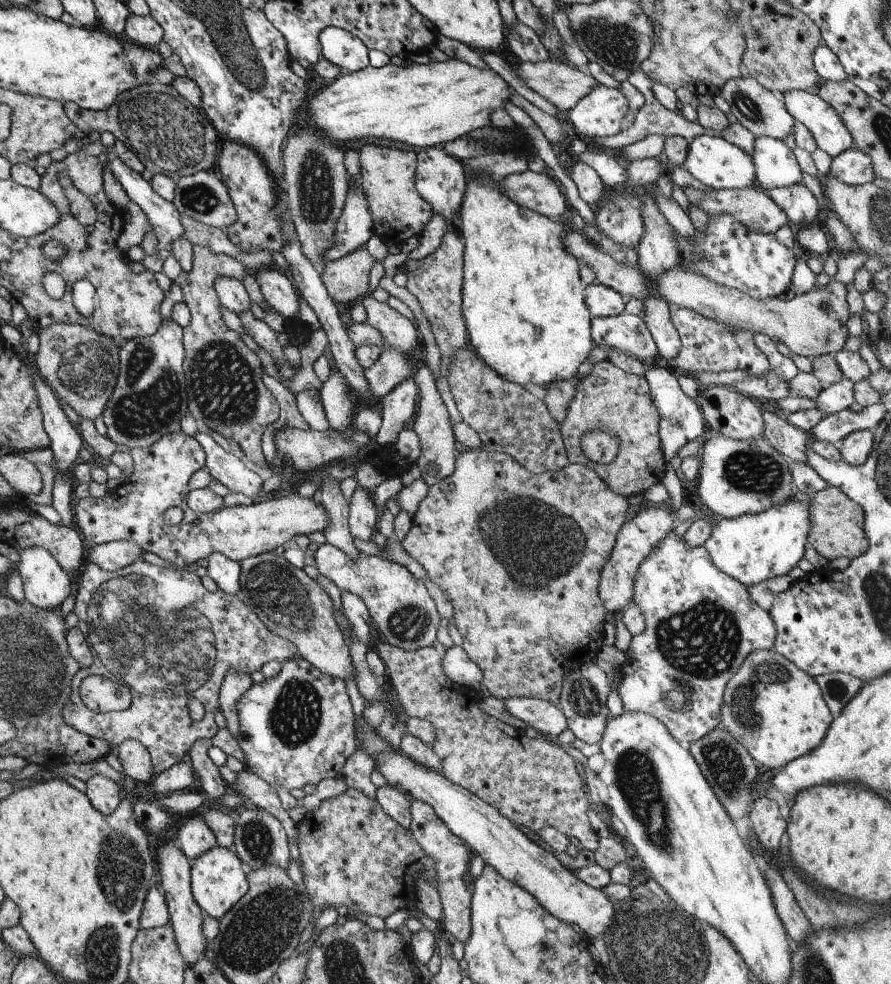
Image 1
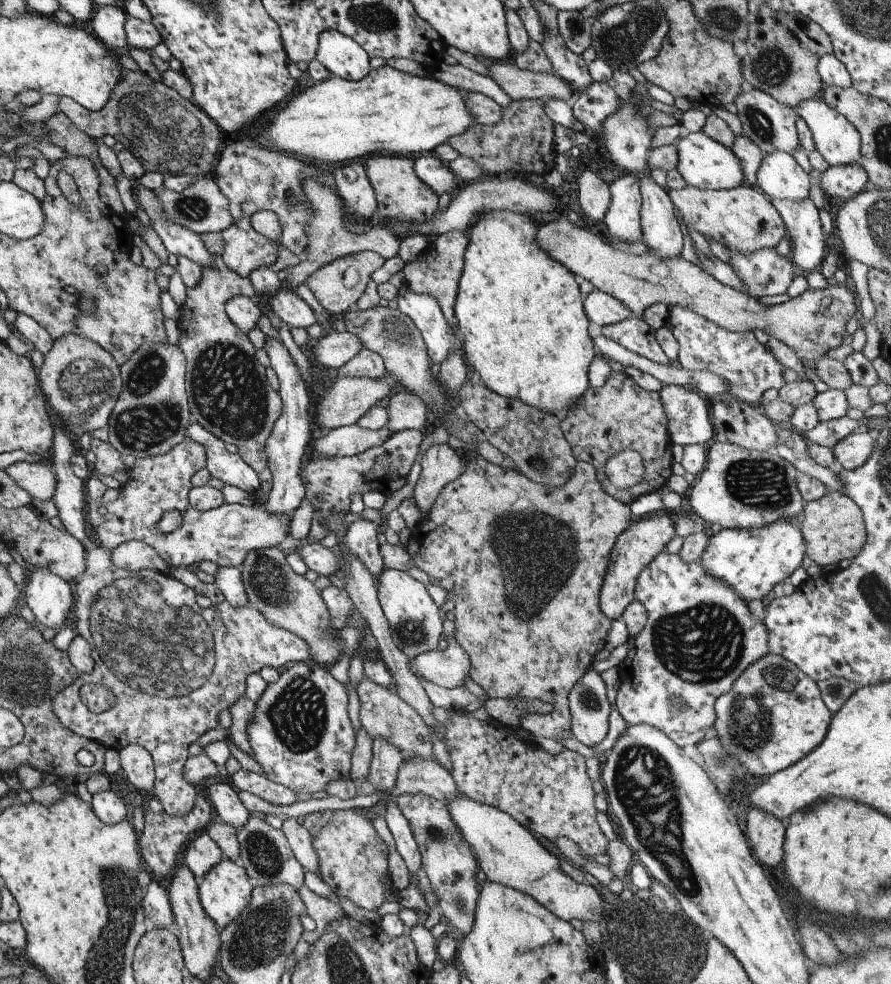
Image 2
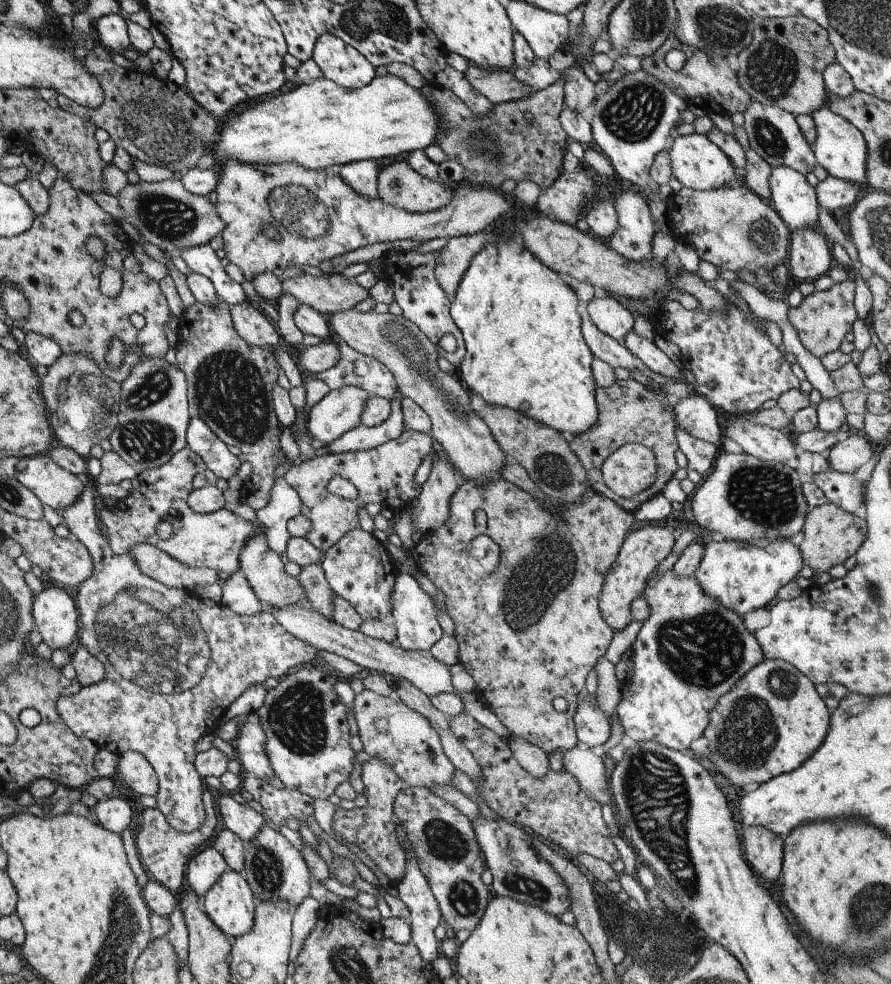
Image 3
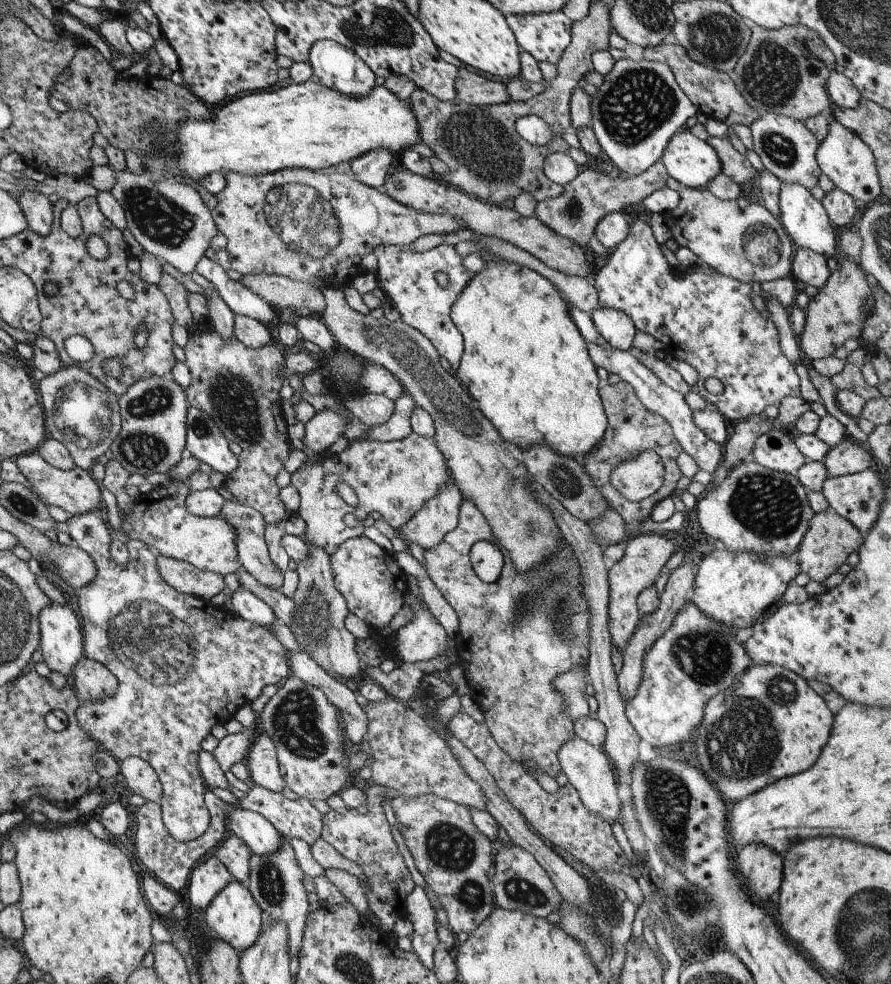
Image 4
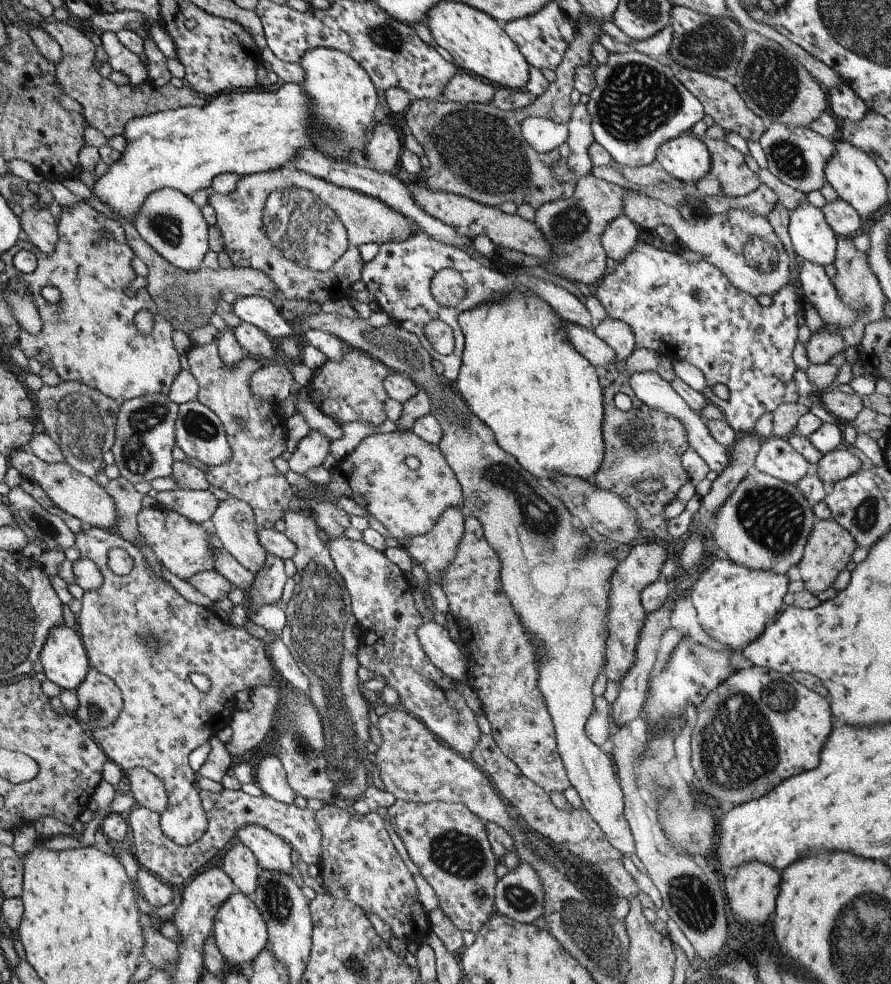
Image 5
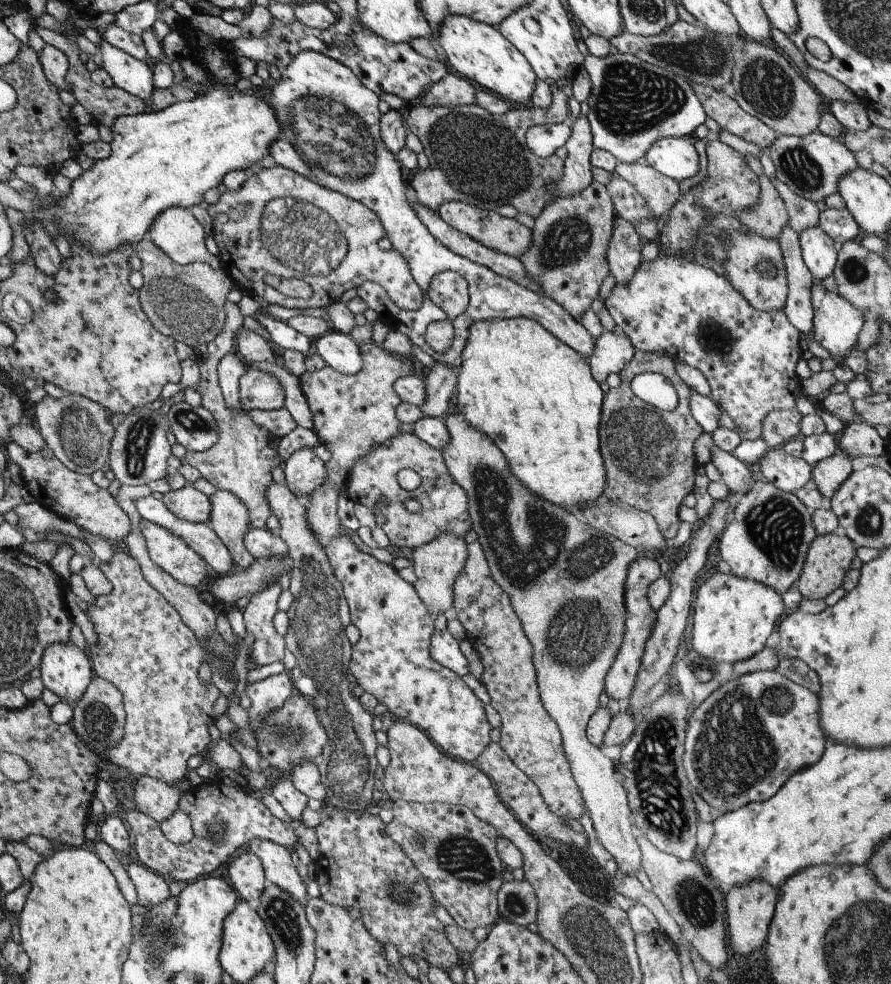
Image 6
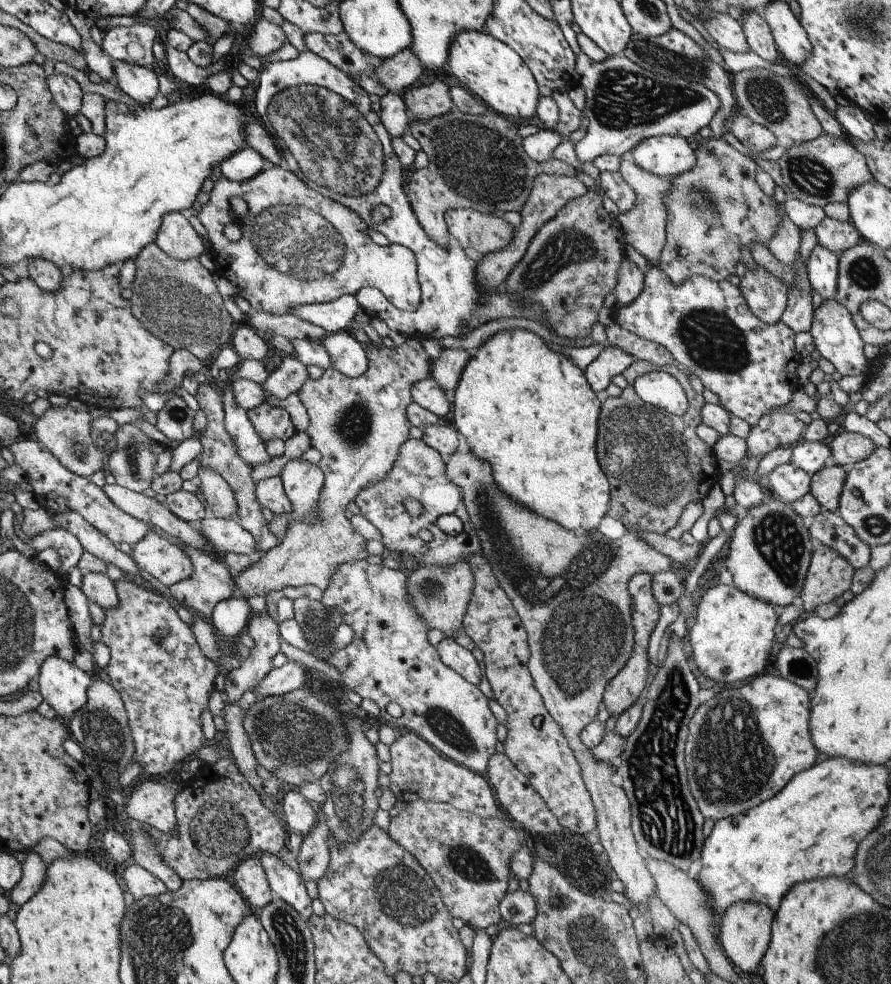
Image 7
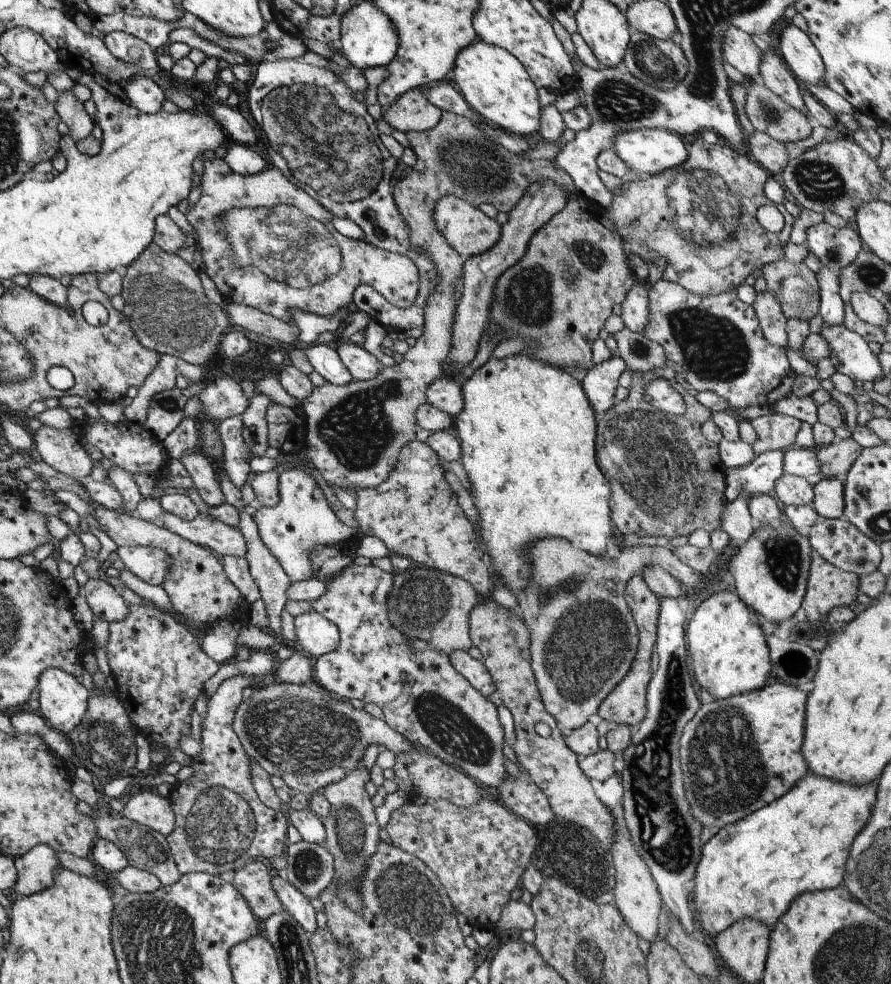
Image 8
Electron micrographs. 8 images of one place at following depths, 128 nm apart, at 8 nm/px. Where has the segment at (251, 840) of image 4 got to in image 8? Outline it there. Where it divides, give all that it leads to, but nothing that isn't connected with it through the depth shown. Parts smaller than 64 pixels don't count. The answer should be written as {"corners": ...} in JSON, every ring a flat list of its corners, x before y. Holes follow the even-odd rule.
{"corners":[[272,872,271,874,271,888,275,892,275,896,282,904,282,908,287,910,299,926,308,934,315,930,315,910,309,903,306,896,303,896,299,890,295,890,287,880,284,880,279,873]]}

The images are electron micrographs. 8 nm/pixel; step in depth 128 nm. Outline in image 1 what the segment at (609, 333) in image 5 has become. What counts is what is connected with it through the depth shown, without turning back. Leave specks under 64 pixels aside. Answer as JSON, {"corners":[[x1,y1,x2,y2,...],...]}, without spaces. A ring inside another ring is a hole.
{"corners":[[599,282,587,285,583,292,584,303,591,317,617,316,624,309,625,300,622,296]]}

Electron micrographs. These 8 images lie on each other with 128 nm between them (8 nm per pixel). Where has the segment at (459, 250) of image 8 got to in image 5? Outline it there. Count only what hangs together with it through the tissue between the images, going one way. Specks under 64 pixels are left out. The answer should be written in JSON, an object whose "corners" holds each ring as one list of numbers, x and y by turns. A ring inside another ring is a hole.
{"corners":[[409,181,405,183,405,186,407,186,409,194,413,196,413,202,416,202,417,206,425,211,425,214,451,226,459,236,466,236,472,240,475,236,483,234,489,238,494,246,518,250,523,254,541,258,541,260,546,260,551,256,551,246,549,246,549,242,545,242,541,230,537,228,534,222,524,220,516,213,508,215,495,207,479,204,479,202,465,198,465,196,427,188,420,181]]}

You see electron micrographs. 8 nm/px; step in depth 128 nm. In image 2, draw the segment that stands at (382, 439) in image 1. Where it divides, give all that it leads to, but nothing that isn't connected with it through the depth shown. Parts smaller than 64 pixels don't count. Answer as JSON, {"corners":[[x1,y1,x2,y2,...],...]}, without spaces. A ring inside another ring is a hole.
{"corners":[[399,391,389,398,385,407,387,424,385,428,392,434,405,429,421,430,427,422,427,408,421,398,413,392]]}

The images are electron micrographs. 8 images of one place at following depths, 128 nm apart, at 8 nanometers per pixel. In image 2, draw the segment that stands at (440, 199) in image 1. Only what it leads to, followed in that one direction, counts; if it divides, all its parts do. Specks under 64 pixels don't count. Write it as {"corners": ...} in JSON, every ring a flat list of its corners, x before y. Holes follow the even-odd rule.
{"corners":[[432,154,417,156,413,161,413,170,417,178,431,190,435,196,452,195,457,190,455,174,447,164]]}

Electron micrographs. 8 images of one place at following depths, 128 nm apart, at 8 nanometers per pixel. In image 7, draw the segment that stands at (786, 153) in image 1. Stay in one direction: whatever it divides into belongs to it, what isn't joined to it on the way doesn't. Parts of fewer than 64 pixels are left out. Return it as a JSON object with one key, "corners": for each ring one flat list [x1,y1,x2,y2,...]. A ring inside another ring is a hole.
{"corners":[[817,242,809,253,806,274,813,292,817,292,822,300,831,300,835,296,837,268,838,255]]}

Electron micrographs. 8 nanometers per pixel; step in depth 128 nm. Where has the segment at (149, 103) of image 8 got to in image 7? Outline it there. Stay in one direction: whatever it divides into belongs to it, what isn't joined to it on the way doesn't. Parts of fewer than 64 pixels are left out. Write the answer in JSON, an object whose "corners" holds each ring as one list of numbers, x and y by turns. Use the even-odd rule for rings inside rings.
{"corners":[[121,60,112,61,114,84,123,91,123,94,127,94,140,104,148,104,159,92,157,75,150,68]]}

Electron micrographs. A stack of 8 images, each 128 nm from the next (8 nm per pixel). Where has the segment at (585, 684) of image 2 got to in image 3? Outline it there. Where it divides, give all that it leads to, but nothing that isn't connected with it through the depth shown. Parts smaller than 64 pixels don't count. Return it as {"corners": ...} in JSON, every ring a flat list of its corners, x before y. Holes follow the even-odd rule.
{"corners":[[585,698,576,702,575,714,572,716,575,734,579,745,598,750,609,738,609,720,597,708,599,704,593,699]]}

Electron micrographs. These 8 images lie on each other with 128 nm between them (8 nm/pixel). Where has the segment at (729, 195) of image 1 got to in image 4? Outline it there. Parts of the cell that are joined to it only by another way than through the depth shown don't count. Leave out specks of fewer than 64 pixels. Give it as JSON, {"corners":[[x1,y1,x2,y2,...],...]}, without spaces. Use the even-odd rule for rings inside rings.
{"corners":[[681,187,678,192,679,202,673,210,662,214,662,220,671,237,679,247,685,246,702,261,704,266,713,268,723,276,751,285,769,280,785,279,791,268,791,258,795,246,787,236,780,220,773,218,761,203,752,201,748,196,740,195,731,200,720,200,706,188,689,189]]}

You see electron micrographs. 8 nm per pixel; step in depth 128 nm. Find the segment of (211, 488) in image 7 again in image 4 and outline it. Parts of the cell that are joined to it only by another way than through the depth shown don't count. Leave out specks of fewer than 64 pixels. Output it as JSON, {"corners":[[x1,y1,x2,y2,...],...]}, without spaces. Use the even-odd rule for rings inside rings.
{"corners":[[224,500,218,516,219,518,223,518,225,522,229,522,229,526,233,526,237,560,245,568,245,572,251,578,257,580,261,586,267,586,271,590,279,590,283,582,282,573,281,570,277,570,277,566,269,558,264,541,265,525,261,514,257,510,241,504,239,501,229,502,228,500]]}

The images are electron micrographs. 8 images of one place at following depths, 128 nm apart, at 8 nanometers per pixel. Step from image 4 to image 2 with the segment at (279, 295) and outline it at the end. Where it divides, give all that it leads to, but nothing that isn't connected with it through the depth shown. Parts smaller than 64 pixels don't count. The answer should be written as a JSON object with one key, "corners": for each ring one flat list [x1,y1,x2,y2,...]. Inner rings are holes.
{"corners":[[365,250,353,252,314,270,305,278,305,286,309,288,315,300,328,314,341,314,354,308,357,298,363,294,365,286,371,280,371,274,384,262,384,258,376,252]]}

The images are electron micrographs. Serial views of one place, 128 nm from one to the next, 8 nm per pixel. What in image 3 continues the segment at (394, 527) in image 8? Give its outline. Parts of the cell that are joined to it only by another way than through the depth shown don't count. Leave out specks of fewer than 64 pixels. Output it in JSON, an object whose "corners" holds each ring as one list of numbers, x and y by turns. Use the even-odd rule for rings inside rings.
{"corners":[[404,429,401,434,369,450,315,456,311,460,294,462,283,471,285,482,295,488,301,500,300,514,311,522,307,542,322,554,333,546,345,532,359,526,357,510,369,502,377,502,392,511,408,509,408,505,419,494,420,486,413,482,413,474,421,459,431,454,431,437,423,432],[333,476,345,478,357,490,355,500,341,498,327,492,327,482]]}

